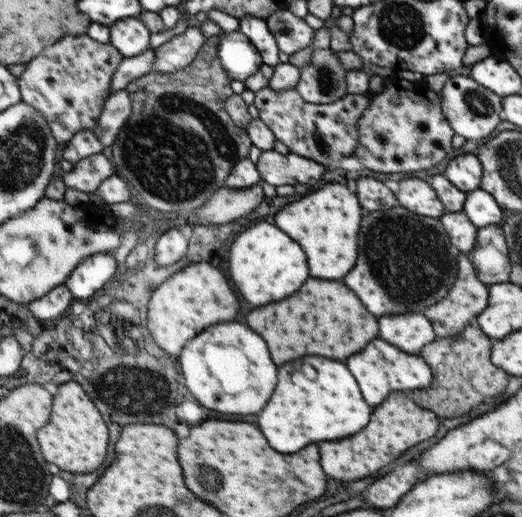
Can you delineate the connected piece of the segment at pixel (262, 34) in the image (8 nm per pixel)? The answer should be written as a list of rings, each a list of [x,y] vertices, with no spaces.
[[[243,16],[239,20],[239,31],[259,50],[263,64],[272,68],[280,64],[276,39],[264,19]]]

